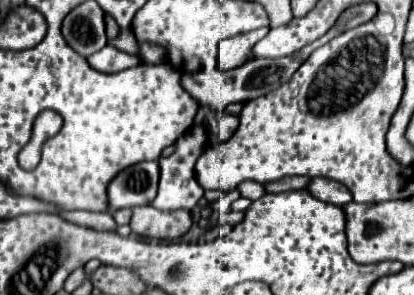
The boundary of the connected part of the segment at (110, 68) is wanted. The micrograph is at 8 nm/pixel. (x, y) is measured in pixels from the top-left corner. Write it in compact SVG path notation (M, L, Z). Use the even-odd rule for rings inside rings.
M108 44L100 52L92 54L88 58L88 62L90 62L92 68L96 68L100 72L118 72L118 70L136 66L140 60L136 56L126 54L126 52L122 52L122 50L118 50L118 48L114 48L114 46Z

